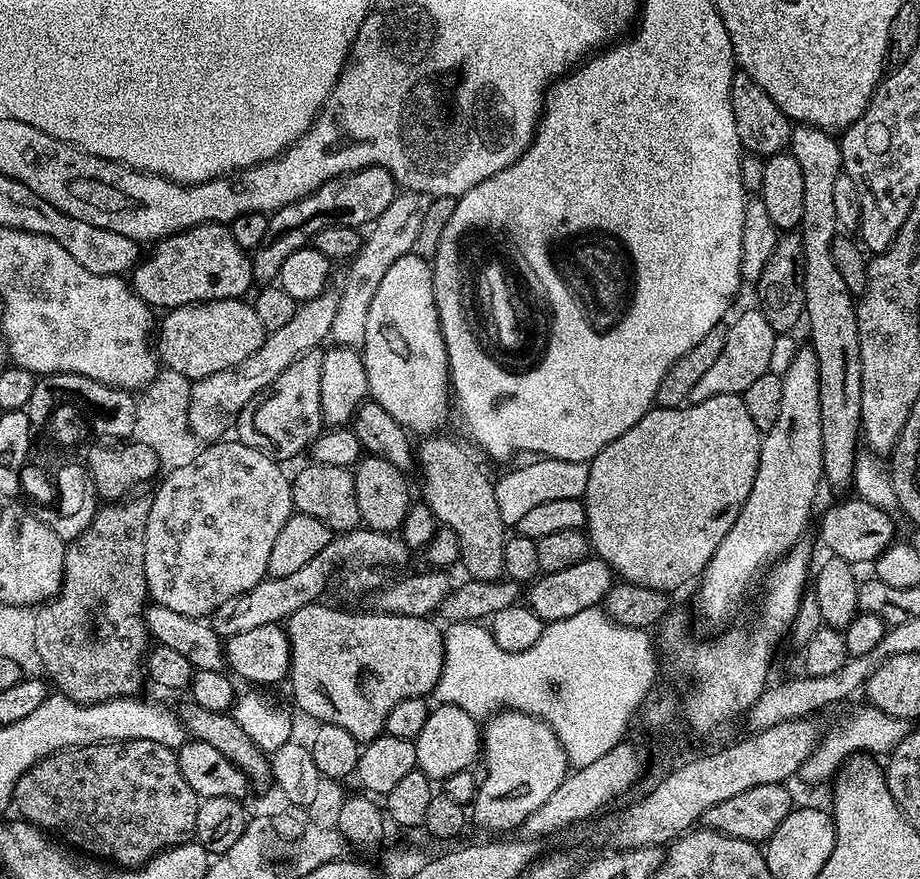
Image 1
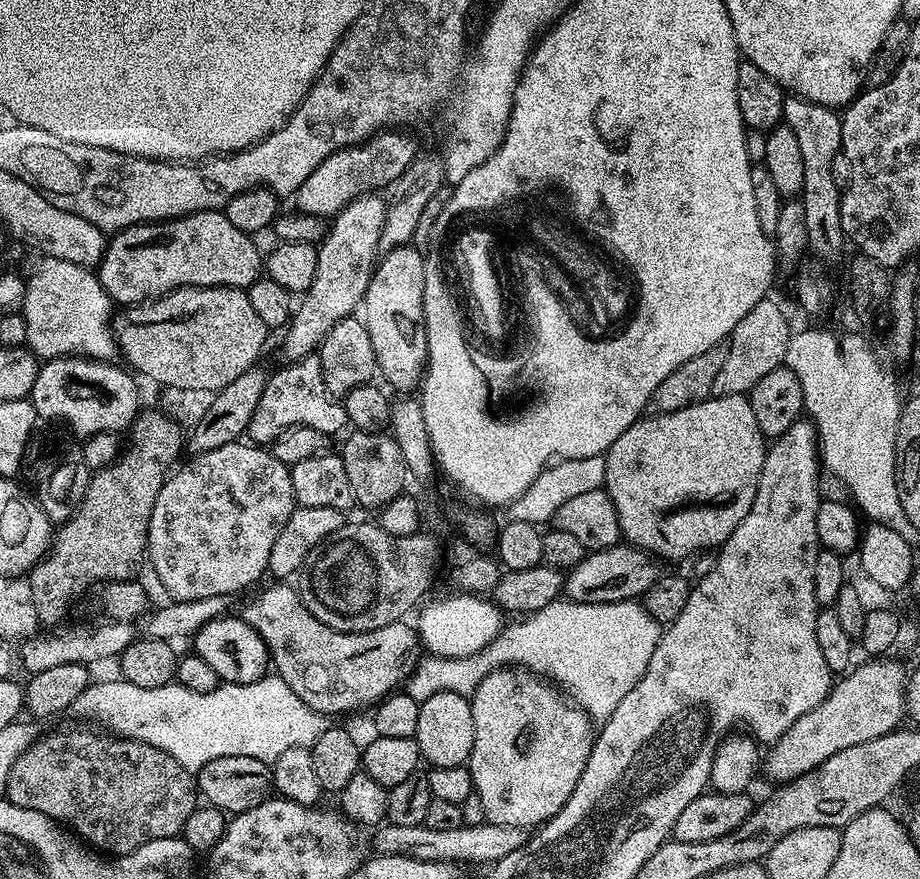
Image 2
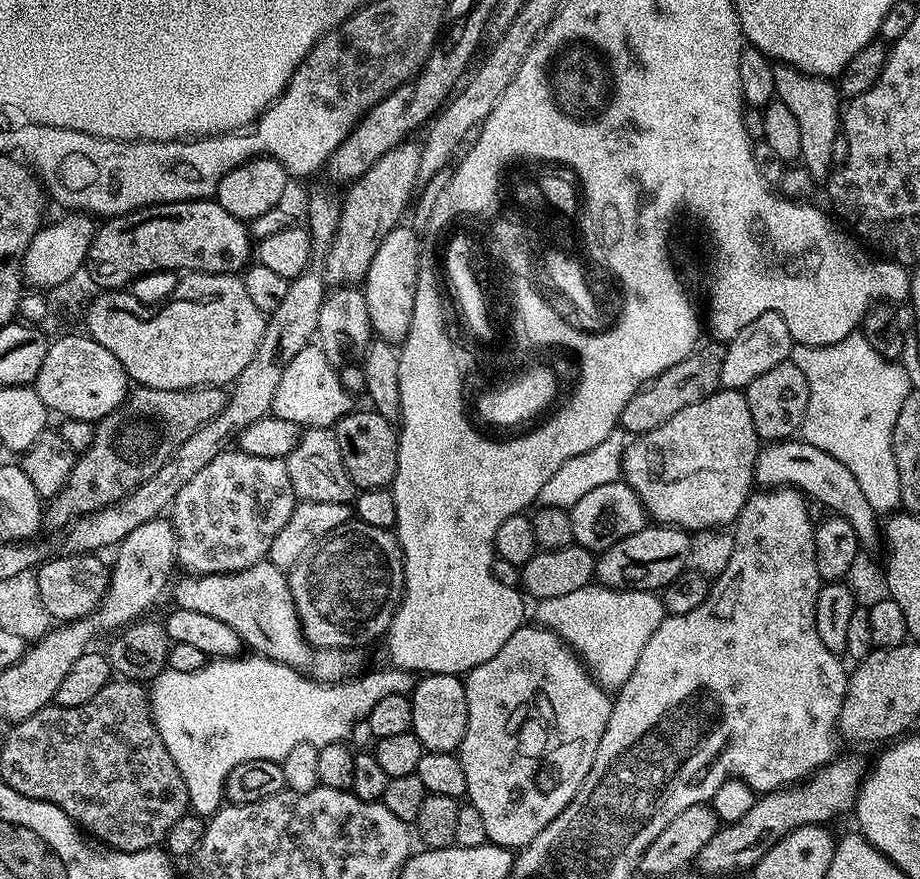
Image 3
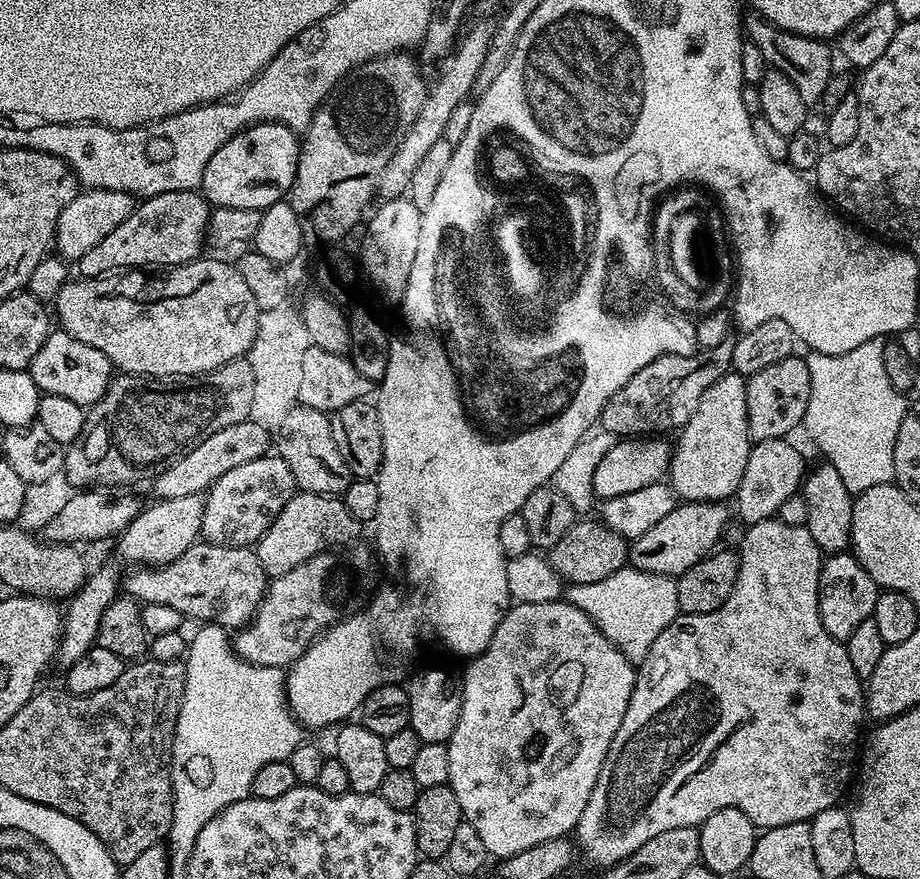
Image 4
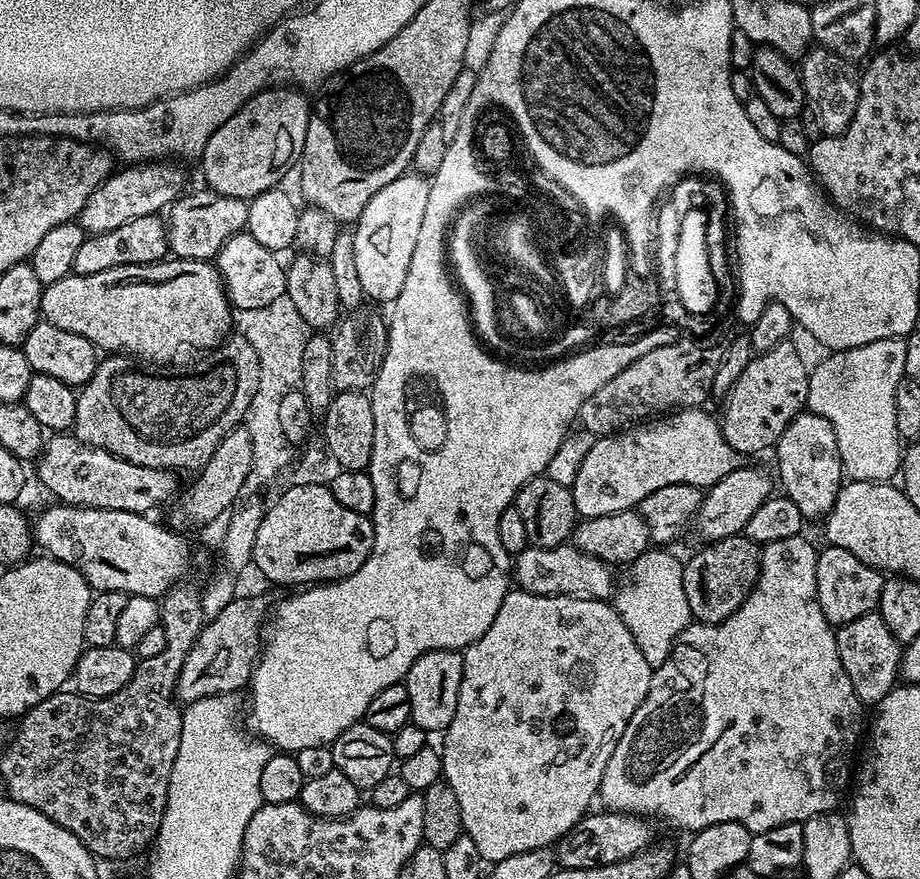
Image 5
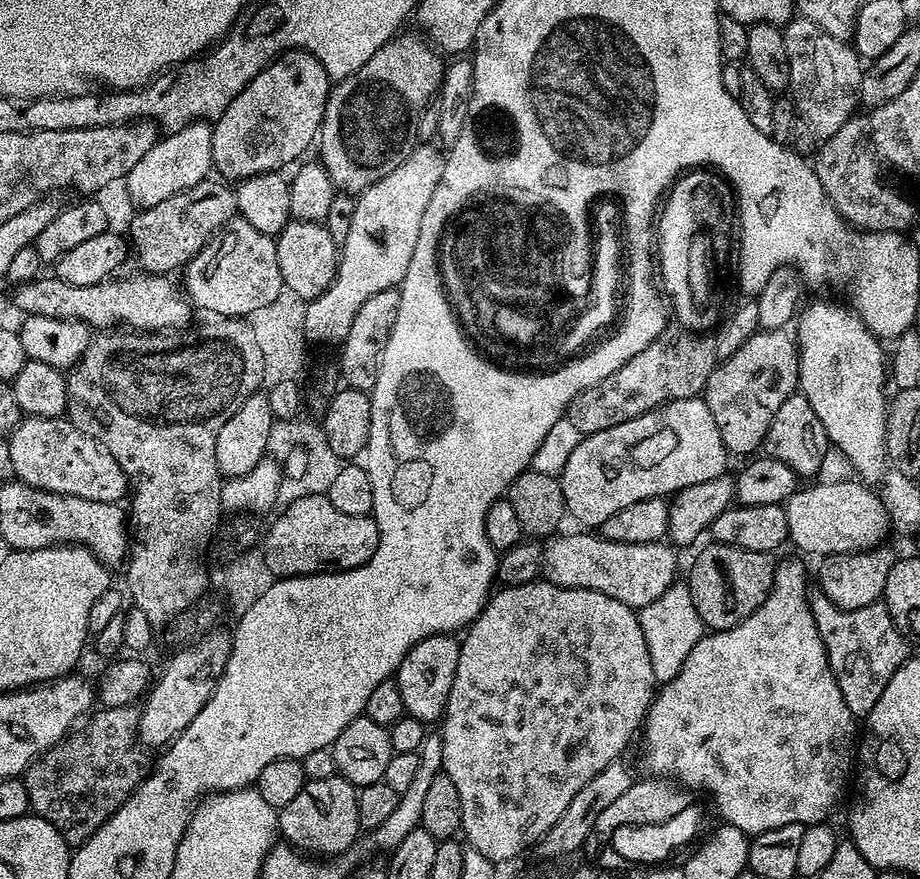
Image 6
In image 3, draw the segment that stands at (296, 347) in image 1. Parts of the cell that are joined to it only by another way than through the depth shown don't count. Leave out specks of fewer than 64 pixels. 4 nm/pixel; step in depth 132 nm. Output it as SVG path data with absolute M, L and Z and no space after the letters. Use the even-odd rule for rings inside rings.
M412 143L399 144L382 154L382 158L378 158L378 162L362 174L362 178L352 181L345 191L349 192L342 196L338 230L328 255L322 260L324 279L329 285L359 285L370 270L370 262L374 262L374 254L378 254L378 246L382 246L382 238L401 223L400 215L403 212L405 215L406 209L413 203L420 177L421 145Z

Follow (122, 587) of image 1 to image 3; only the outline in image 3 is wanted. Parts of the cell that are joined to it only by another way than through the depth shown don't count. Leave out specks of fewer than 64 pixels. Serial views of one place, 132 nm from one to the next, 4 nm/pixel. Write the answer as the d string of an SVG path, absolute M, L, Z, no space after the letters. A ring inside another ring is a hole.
M136 386L129 391L128 397L110 414L103 416L96 424L94 442L85 452L79 453L74 470L70 470L70 478L66 478L66 486L58 495L51 497L52 504L43 509L42 524L49 528L52 534L63 533L72 523L77 514L97 512L99 508L109 508L128 493L133 492L139 484L154 478L158 470L162 470L164 463L172 453L190 434L194 434L206 422L210 422L224 408L226 392L223 387L187 388L186 390L154 390L143 386Z

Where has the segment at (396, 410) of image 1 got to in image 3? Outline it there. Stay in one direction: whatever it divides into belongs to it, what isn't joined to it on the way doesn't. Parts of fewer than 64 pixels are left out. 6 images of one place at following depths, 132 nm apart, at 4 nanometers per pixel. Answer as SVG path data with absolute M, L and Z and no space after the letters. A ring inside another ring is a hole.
M397 226L390 229L386 238L382 238L382 246L378 246L378 254L374 254L374 262L370 262L370 270L362 281L373 333L394 345L399 345L406 338L412 325L421 247L421 237L411 227Z

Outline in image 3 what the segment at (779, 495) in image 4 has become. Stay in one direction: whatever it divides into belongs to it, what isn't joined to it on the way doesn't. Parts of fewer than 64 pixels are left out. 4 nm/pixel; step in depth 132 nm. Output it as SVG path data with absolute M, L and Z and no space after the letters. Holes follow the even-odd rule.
M800 438L767 443L756 456L753 479L759 487L765 489L793 487L809 499L820 501L825 509L835 515L850 516L851 525L863 551L872 552L872 549L881 545L882 528L879 513L867 502L859 483L855 481L854 474L838 458L831 457L812 443Z

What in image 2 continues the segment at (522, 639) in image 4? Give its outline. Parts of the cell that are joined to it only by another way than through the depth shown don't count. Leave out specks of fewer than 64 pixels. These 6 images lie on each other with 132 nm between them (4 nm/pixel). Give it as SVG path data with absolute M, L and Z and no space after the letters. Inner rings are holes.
M519 666L497 668L482 678L470 699L474 714L474 746L466 766L472 772L473 789L481 798L485 821L498 826L535 829L558 814L558 810L566 806L574 786L578 786L578 778L582 778L582 770L586 770L590 758L593 721L575 703L565 699L559 687Z

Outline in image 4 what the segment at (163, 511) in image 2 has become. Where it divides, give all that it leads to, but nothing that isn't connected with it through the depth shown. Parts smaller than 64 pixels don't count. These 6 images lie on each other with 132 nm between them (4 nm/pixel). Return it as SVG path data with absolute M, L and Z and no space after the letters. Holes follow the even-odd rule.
M275 454L254 458L254 462L245 462L243 466L234 466L234 470L214 481L204 496L201 537L209 544L231 548L255 545L262 534L266 534L270 522L278 518L282 506L286 506L297 491L290 466Z

